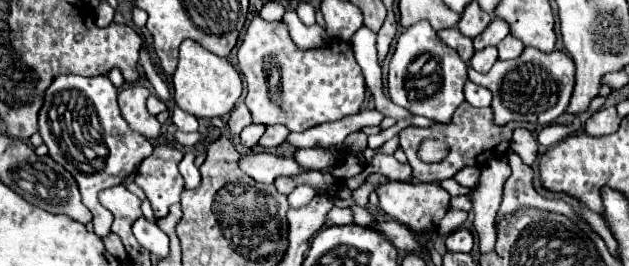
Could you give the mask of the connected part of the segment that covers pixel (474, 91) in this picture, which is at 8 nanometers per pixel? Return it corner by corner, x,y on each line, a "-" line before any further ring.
466,80
464,96
466,96
466,100
468,100
472,106
490,106
490,102
492,102
490,90
486,90
484,86
478,86
478,84
470,82
470,80

